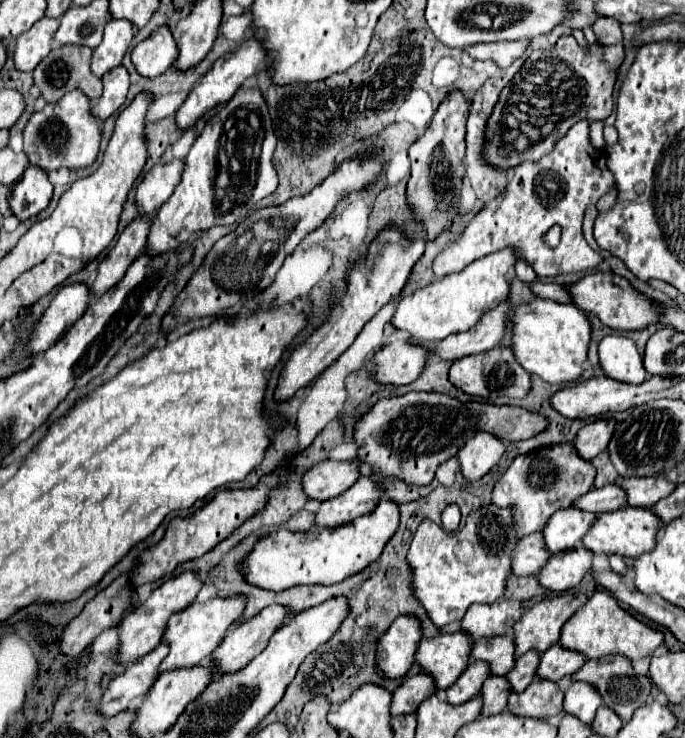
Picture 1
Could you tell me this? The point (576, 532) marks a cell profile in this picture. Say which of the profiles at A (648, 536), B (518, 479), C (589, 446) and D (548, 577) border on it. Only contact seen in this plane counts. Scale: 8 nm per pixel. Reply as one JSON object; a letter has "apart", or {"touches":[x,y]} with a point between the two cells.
{"A":{"touches":[588,529]},"B":{"touches":[553,514]},"C":"apart","D":{"touches":[566,550]}}

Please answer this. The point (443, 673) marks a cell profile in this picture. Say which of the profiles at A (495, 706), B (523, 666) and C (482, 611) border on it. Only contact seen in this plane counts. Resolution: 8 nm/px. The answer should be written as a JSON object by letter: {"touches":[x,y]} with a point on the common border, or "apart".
{"A":"apart","B":"apart","C":{"touches":[467,634]}}

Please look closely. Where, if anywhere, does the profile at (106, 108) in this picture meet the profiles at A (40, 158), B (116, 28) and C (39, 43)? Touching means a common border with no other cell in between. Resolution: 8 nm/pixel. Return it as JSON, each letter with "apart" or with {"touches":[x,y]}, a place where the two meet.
{"A":{"touches":[94,113]},"B":{"touches":[110,69]},"C":"apart"}

